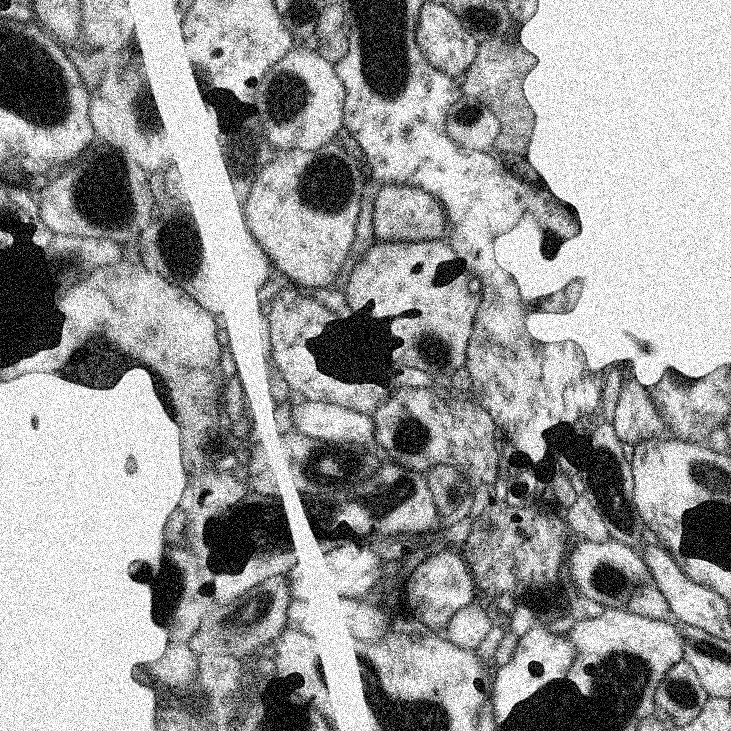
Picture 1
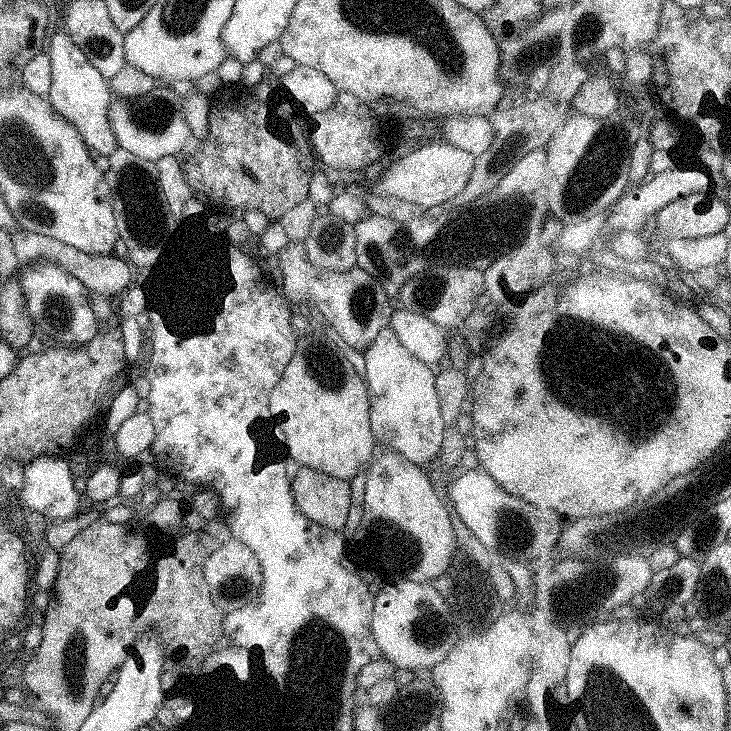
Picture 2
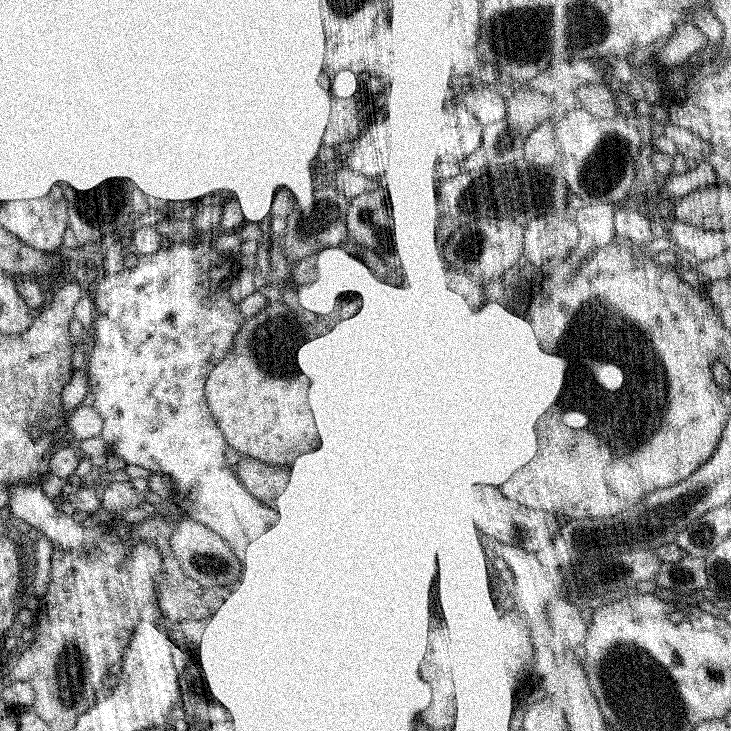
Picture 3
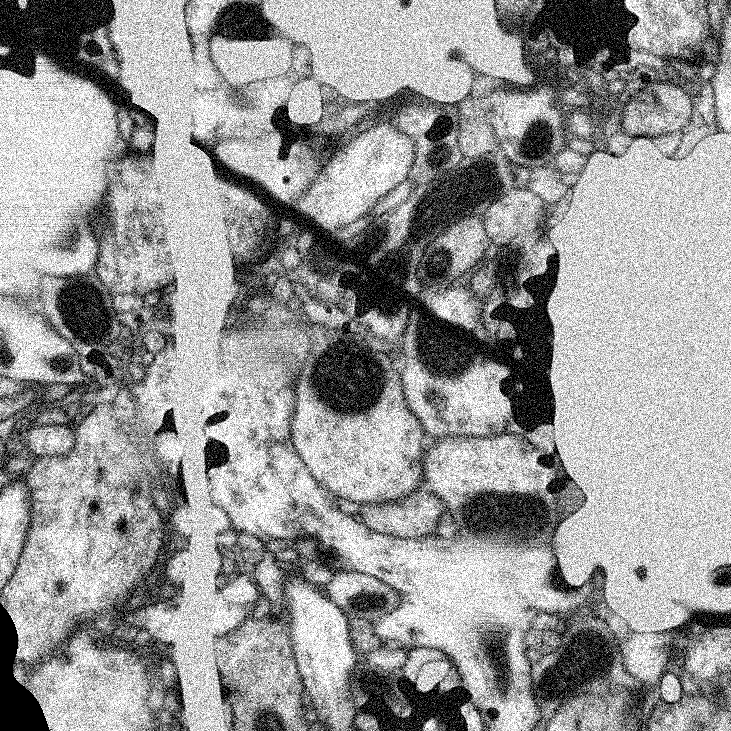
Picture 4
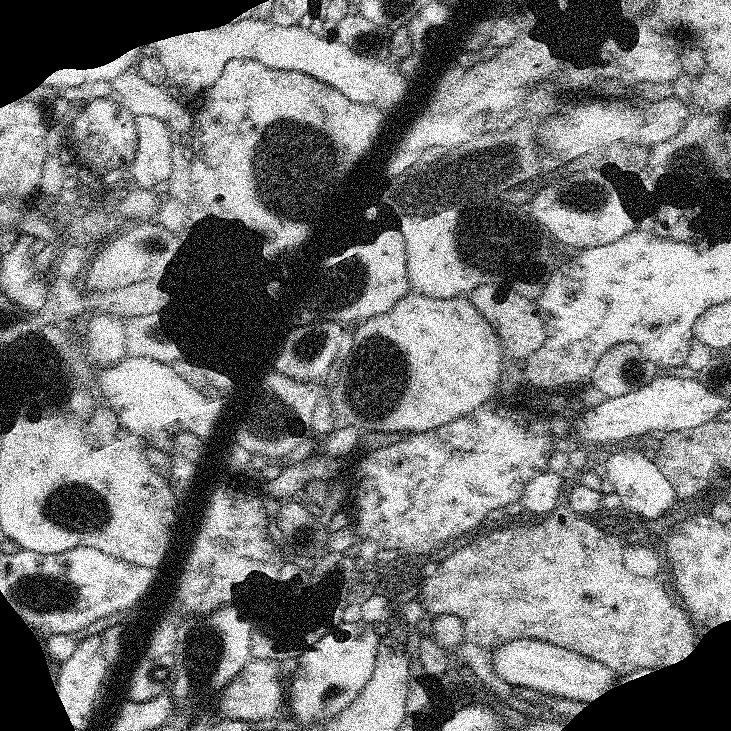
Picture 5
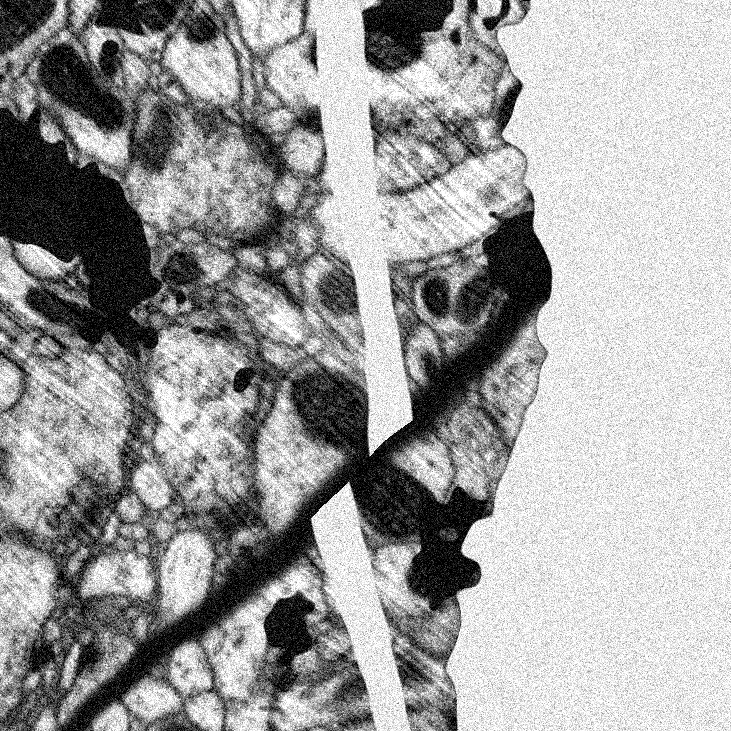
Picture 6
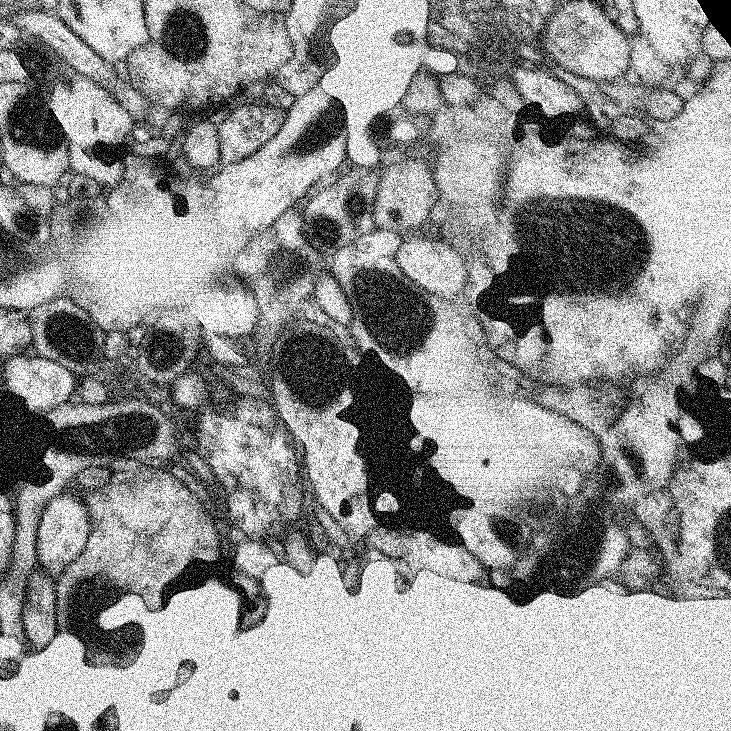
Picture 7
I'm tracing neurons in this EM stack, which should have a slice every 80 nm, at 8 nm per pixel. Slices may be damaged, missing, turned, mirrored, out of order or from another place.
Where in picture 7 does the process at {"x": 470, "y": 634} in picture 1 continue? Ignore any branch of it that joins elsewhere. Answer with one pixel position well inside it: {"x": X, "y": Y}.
{"x": 201, "y": 147}

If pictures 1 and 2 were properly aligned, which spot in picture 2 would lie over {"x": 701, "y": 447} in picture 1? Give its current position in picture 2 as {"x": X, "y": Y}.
{"x": 34, "y": 235}

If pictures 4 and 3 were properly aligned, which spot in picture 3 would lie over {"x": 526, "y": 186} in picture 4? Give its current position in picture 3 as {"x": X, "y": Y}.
{"x": 573, "y": 217}

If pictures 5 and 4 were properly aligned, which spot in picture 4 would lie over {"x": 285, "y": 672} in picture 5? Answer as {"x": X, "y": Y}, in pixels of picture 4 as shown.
{"x": 26, "y": 307}

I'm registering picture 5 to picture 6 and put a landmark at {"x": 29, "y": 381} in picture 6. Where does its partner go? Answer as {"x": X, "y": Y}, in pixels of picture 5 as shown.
{"x": 495, "y": 628}

